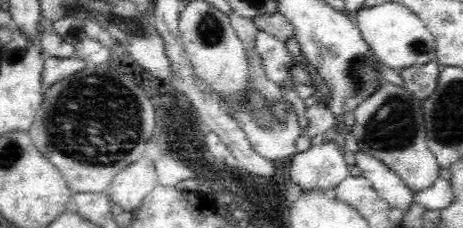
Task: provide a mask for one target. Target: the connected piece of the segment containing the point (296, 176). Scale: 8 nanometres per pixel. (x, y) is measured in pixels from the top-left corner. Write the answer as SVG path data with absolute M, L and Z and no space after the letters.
M330 140L296 152L288 162L290 180L303 190L334 190L338 183L349 176L341 148Z

